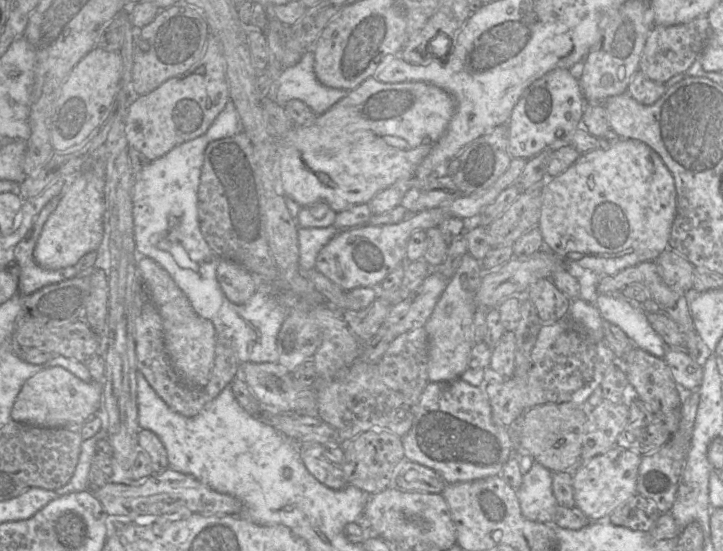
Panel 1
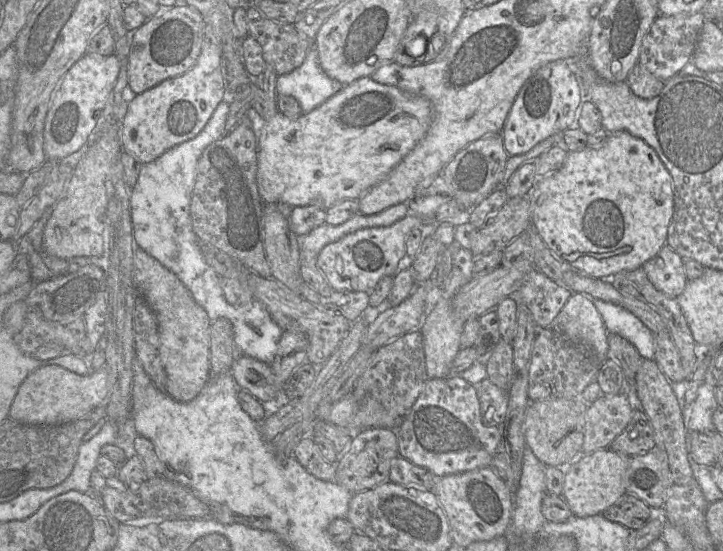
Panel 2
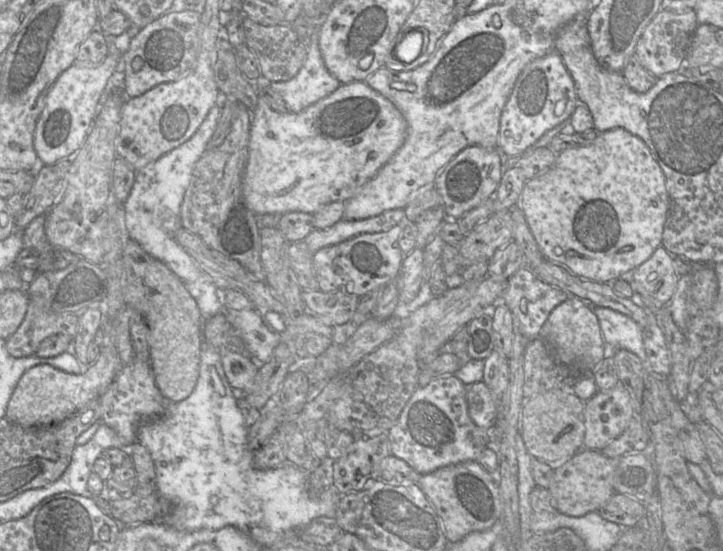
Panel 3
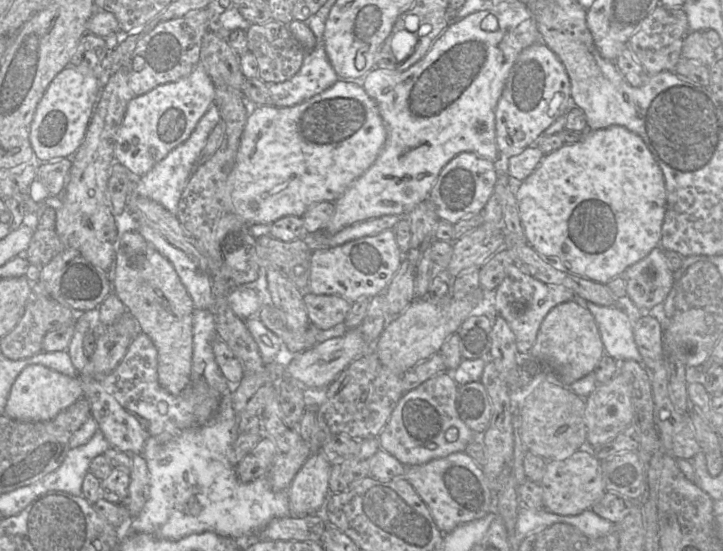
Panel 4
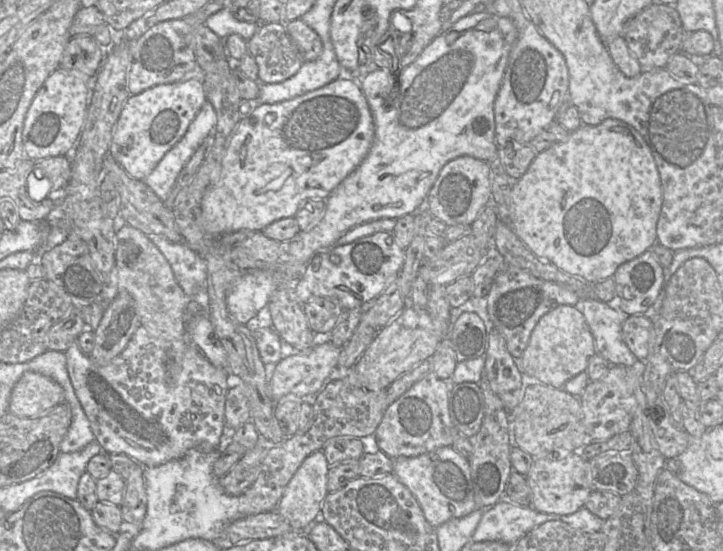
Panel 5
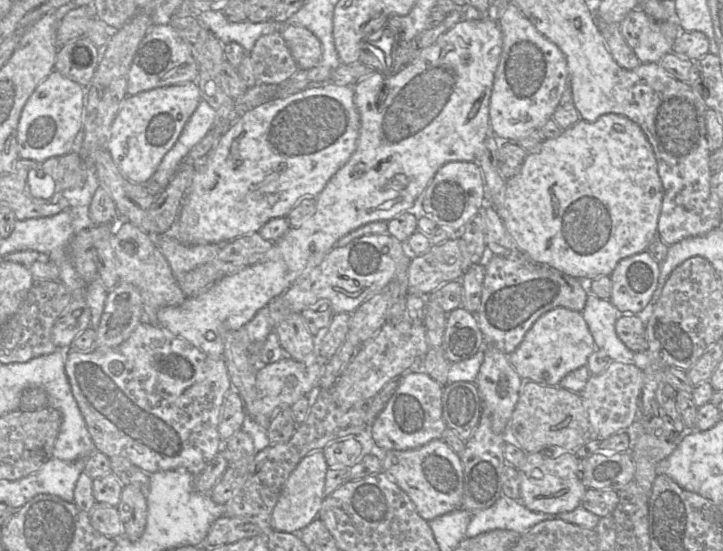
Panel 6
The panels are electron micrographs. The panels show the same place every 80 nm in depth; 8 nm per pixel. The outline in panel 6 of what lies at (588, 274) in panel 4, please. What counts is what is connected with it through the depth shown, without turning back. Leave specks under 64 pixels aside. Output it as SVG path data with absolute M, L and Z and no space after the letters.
M608 113L601 115L594 122L580 119L571 127L563 130L558 137L546 138L538 151L527 153L519 172L506 180L504 202L502 208L497 209L497 214L517 246L529 260L538 265L550 266L562 273L587 282L600 276L610 276L620 260L646 250L650 243L655 240L658 235L657 227L663 194L664 189L658 174L655 154L641 127L624 115Z

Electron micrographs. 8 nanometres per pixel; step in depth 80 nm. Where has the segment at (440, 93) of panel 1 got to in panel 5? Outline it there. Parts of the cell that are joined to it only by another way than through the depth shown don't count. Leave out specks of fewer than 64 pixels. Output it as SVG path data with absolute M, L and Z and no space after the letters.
M345 74L322 88L291 100L255 105L254 110L239 121L222 159L219 178L202 198L202 228L212 236L242 229L262 232L277 220L294 217L305 200L327 199L365 158L374 132L372 113L359 79Z

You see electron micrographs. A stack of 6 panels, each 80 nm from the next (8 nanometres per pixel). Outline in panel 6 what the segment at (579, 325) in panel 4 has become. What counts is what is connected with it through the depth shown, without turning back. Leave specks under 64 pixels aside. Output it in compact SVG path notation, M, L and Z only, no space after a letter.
M557 307L541 315L527 331L518 347L507 356L520 378L528 378L531 382L544 386L558 386L568 373L583 365L587 366L588 357L595 349L596 345L582 313Z

